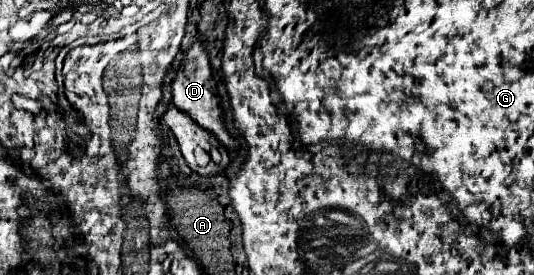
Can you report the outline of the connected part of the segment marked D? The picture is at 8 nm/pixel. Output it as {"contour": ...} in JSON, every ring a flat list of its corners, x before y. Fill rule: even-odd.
{"contour":[[197,40,191,44,191,48,187,50,185,58,181,60,179,70,175,72,175,78,171,82,171,92,173,92,173,104,177,108,181,108,183,112,187,112,201,128,205,130,213,130,215,136,219,136,219,140,229,148,235,150,237,144,233,142,233,138,227,134,227,130,221,124,221,110,219,110,219,98,217,98,217,88,215,88,215,80,211,76,211,64,209,64,209,56,205,50,203,40]]}

